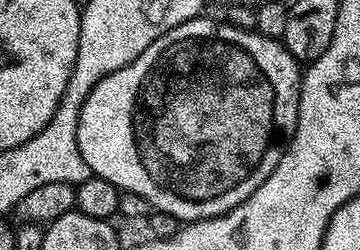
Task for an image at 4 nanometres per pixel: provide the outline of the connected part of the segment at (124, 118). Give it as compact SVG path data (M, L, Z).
M197 17L178 24L158 37L158 41L151 43L133 63L127 63L122 69L111 71L106 77L102 77L86 97L78 125L78 149L93 176L105 178L120 191L138 193L152 203L155 210L165 211L181 221L213 219L216 215L225 215L230 209L246 201L246 197L250 197L250 193L254 193L254 189L258 189L258 185L262 185L262 181L266 181L268 174L276 168L298 125L302 67L283 42L256 31L243 31L227 21L215 23L212 19L204 18Z

